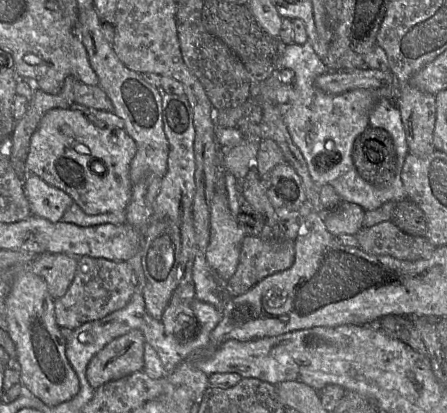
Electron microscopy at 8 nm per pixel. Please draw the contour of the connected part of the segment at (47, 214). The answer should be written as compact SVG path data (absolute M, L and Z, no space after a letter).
M27 173L24 178L23 190L29 201L31 214L51 222L61 221L64 212L74 203L63 190L49 185L33 173Z

